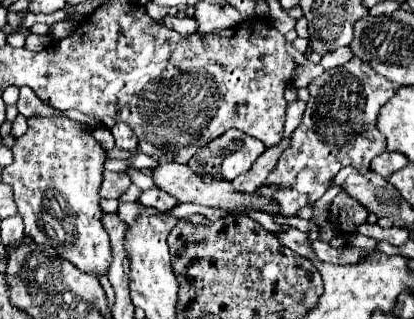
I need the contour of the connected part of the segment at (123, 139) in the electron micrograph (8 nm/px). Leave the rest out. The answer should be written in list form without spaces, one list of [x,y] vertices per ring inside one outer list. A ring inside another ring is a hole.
[[[115,123],[115,127],[111,127],[111,133],[113,133],[115,145],[119,149],[135,149],[137,147],[135,133],[131,131],[131,127],[127,127],[127,123]]]

